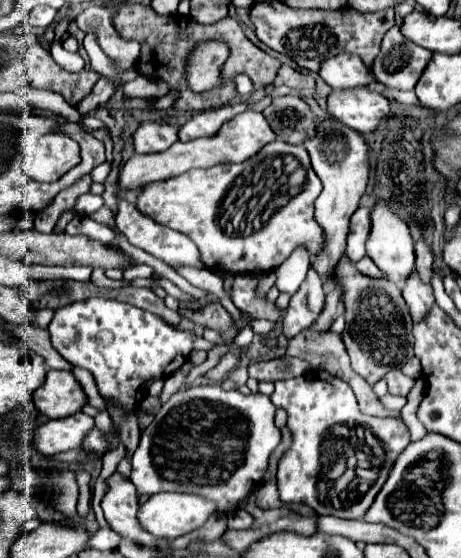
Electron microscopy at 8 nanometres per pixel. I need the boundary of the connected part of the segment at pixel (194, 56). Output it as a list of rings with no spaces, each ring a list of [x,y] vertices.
[[[202,41],[186,59],[186,81],[190,91],[206,93],[222,84],[220,73],[228,59],[229,48],[222,41]]]

